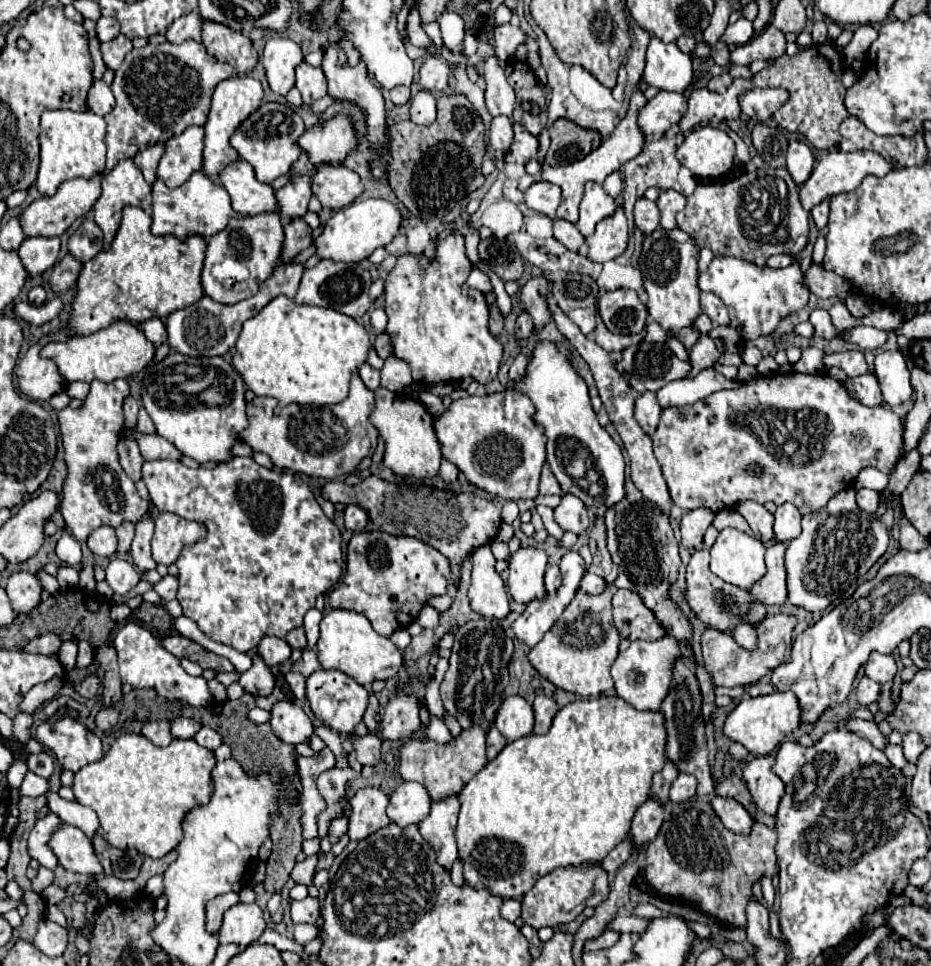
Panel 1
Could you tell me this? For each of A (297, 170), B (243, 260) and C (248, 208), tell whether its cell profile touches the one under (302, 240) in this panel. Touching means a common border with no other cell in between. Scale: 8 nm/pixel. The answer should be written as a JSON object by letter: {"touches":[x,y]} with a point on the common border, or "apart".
{"A":{"touches":[293,218]},"B":{"touches":[282,242]},"C":"apart"}

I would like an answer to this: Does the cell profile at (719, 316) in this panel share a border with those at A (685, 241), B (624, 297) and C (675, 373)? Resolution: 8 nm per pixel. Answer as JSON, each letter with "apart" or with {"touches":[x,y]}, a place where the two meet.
{"A":{"touches":[699,302]},"B":"apart","C":"apart"}

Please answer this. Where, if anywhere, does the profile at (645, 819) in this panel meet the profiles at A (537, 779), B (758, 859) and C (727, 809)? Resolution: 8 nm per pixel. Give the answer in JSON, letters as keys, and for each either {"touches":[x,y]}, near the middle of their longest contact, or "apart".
{"A":{"touches":[636,811]},"B":{"touches":[656,835]},"C":"apart"}

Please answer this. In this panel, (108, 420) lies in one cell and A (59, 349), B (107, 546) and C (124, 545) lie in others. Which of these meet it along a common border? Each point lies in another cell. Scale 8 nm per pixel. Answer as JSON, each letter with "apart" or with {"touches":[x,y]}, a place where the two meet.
{"A":{"touches":[109,381]},"B":{"touches":[98,527]},"C":{"touches":[126,522]}}

